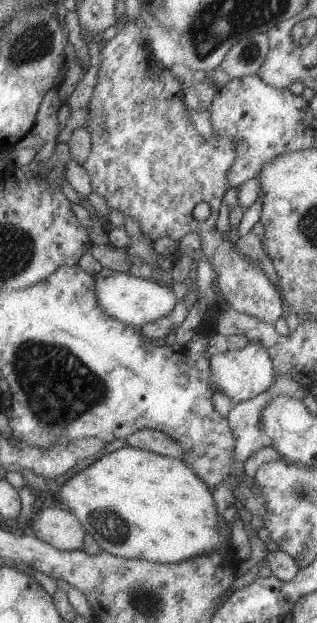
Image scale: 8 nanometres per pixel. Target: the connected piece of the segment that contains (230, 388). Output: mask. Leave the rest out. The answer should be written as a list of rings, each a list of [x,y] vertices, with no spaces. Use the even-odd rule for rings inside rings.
[[[256,341],[249,342],[239,351],[226,351],[212,355],[209,358],[209,371],[213,390],[224,393],[234,404],[253,399],[266,392],[274,380],[270,357]]]

